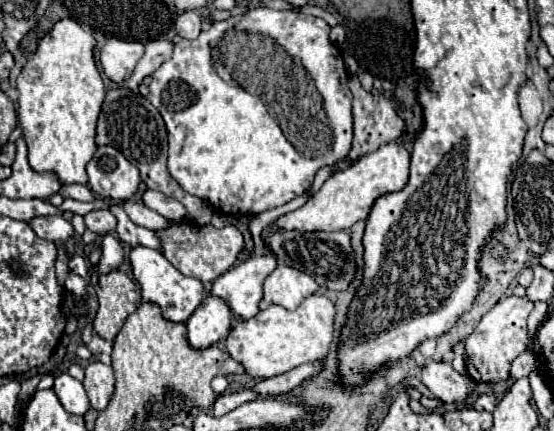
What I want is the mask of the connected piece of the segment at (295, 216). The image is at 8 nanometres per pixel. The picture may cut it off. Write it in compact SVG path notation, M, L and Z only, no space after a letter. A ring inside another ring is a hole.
M386 143L378 151L368 153L360 157L356 163L352 163L344 171L332 173L318 193L310 197L310 201L286 215L280 215L274 219L274 227L280 227L284 231L340 231L350 229L356 221L366 219L370 215L370 209L376 201L376 197L400 191L408 181L408 169L410 169L410 151L396 145Z

